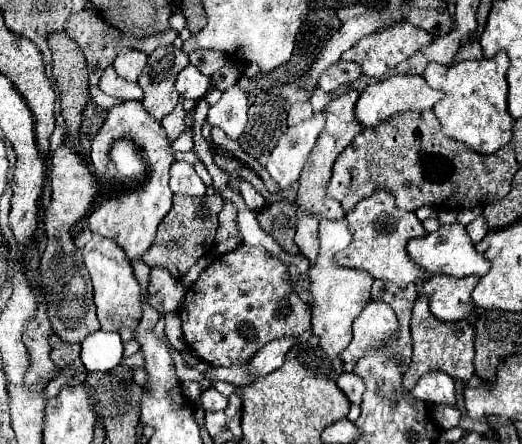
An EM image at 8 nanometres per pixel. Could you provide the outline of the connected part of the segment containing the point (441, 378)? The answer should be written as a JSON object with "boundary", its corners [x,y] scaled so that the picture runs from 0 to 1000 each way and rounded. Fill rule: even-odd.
{"boundary":[[[822,838],[814,842],[799,869],[787,878],[787,887],[799,901],[810,901],[818,910],[852,910],[852,914],[872,914],[872,860],[864,847],[852,838]]]}

